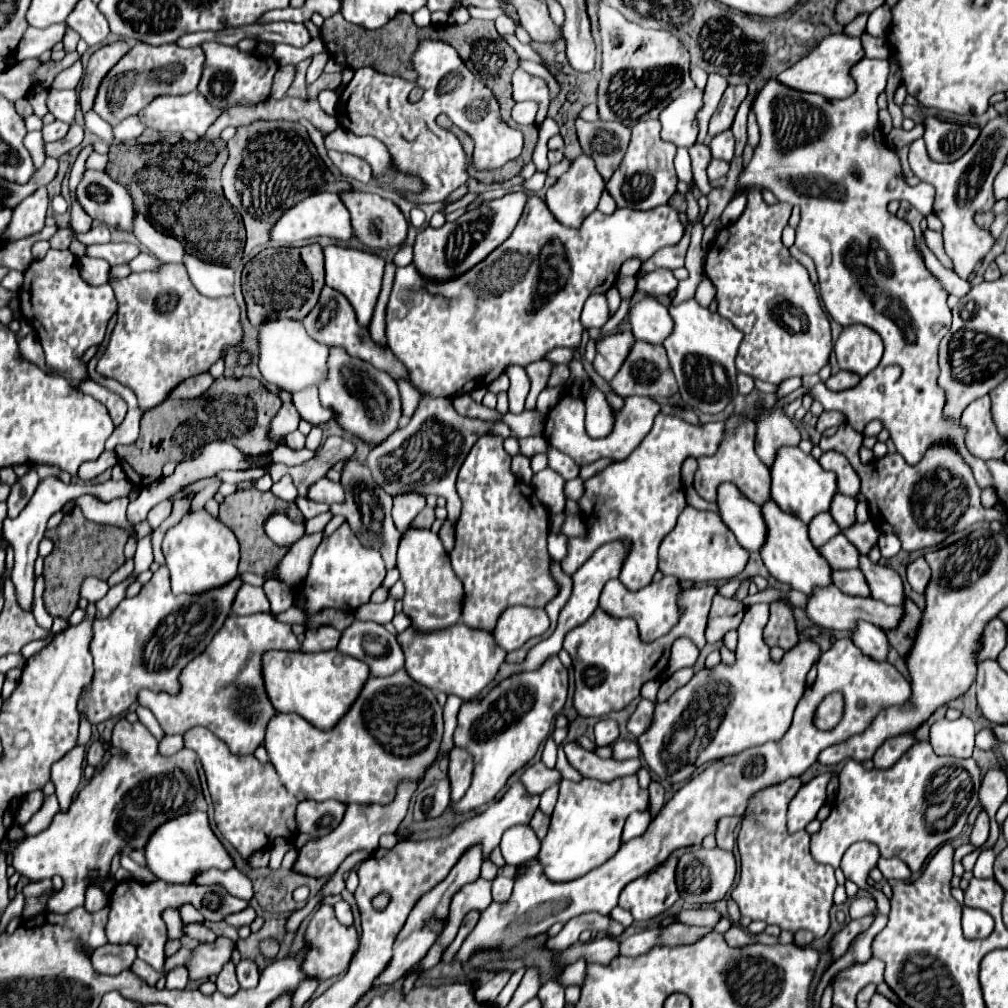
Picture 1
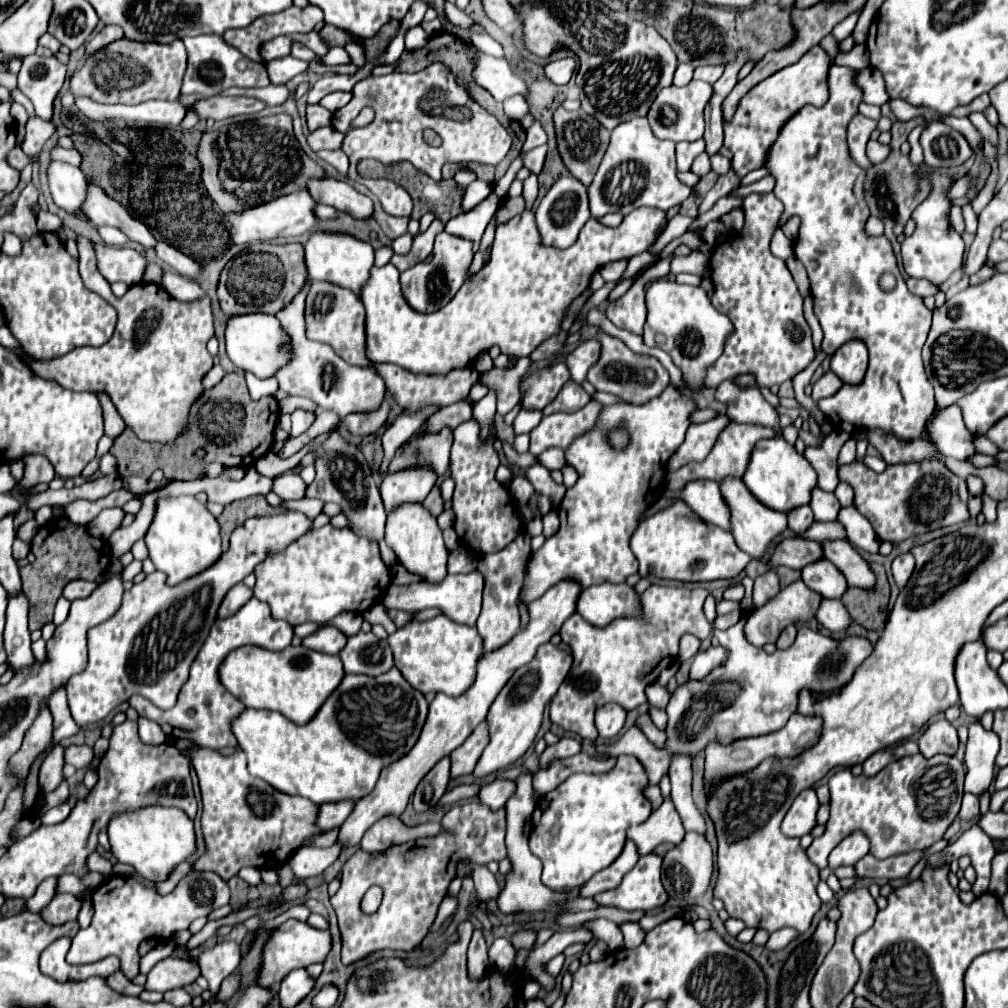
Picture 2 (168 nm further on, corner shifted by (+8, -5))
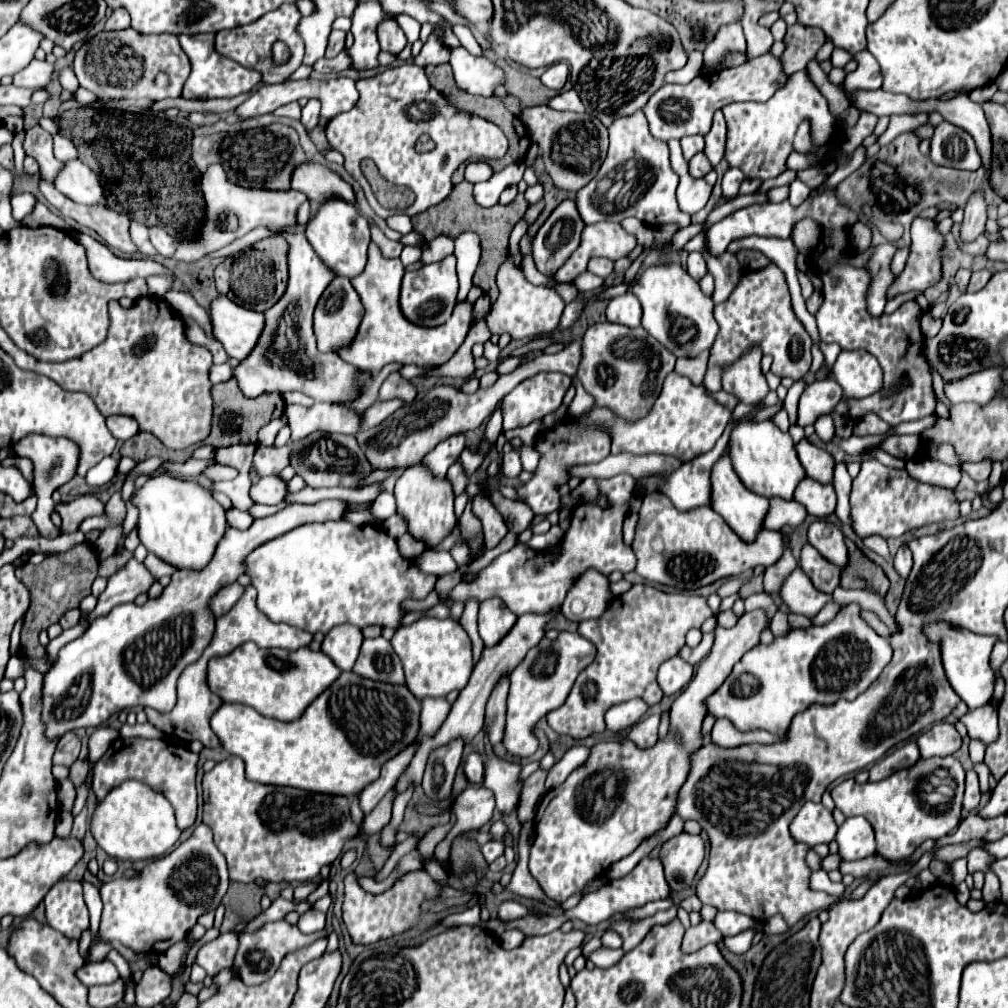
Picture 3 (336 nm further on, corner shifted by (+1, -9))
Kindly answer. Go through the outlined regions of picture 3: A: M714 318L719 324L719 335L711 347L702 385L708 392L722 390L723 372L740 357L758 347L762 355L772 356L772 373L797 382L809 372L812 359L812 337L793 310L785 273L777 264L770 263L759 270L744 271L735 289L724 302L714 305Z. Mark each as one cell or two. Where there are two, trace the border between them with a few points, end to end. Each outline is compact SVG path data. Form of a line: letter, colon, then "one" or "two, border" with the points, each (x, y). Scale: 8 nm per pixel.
A: one

